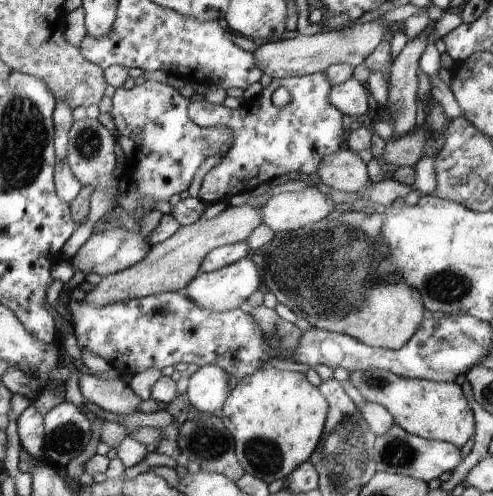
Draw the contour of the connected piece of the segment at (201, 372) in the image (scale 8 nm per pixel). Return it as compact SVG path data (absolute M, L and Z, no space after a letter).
M204 365L187 377L186 394L191 406L201 413L219 414L232 390L228 372L216 365Z

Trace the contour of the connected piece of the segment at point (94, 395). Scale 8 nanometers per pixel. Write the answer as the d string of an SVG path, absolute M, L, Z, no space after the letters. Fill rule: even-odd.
M83 369L79 388L86 400L114 414L132 414L143 401L121 377L103 380Z

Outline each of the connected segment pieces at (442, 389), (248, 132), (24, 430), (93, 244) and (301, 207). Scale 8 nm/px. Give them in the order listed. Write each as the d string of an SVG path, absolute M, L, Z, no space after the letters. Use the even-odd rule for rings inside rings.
M380 369L352 371L350 381L365 400L384 406L395 423L414 436L444 441L460 449L474 436L474 414L464 392L456 383L441 383L428 379L407 379Z
M316 71L314 74L301 77L273 79L268 87L262 89L256 99L246 103L246 106L236 109L229 109L223 104L210 104L199 96L194 97L189 104L189 115L192 119L203 127L224 127L234 138L232 146L222 156L221 161L202 178L199 197L209 205L220 201L228 201L230 197L238 194L238 192L249 193L254 191L260 184L270 183L272 178L288 174L288 172L300 173L303 177L316 173L325 156L340 151L345 147L347 140L346 130L342 123L344 113L340 112L329 99L333 85L329 81L326 71ZM279 88L291 92L291 102L283 107L279 107L273 101L273 94ZM322 92L324 92L324 110L294 110L292 108L292 106L296 106L296 108L316 108L316 104L310 104L310 98L312 98L312 102L316 102L322 96Z
M31 404L18 418L18 433L21 446L34 459L46 458L44 444L44 419Z
M129 227L93 233L80 247L77 254L71 258L70 263L75 271L81 270L85 276L87 274L100 274L105 277L140 262L151 249L151 245L146 241L148 238L130 232Z
M316 187L270 196L262 206L264 224L275 232L294 232L311 226L334 212L334 203Z

